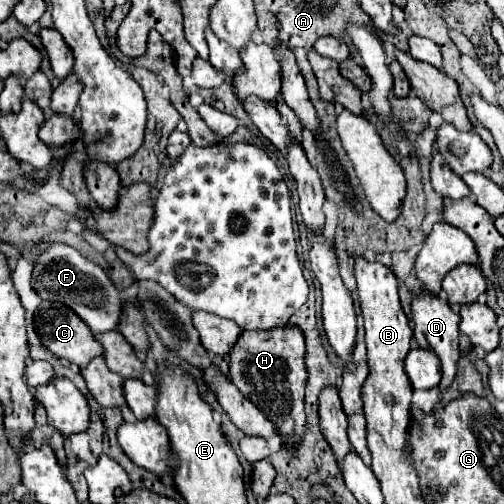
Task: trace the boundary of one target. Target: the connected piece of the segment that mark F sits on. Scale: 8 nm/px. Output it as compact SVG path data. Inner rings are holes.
M51 244L35 262L33 288L43 300L57 300L75 310L77 316L91 328L93 334L117 330L123 306L121 292L115 288L115 284L109 280L103 268L83 258L75 248L67 244Z

